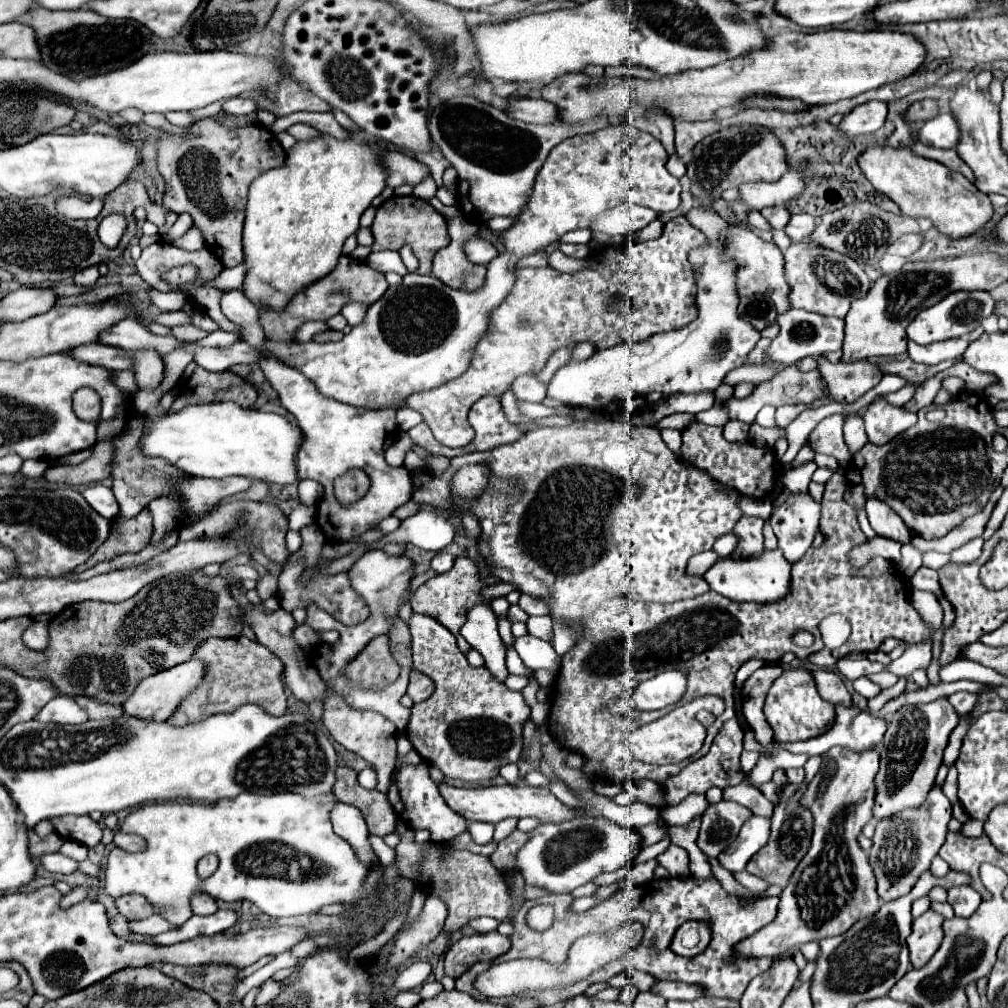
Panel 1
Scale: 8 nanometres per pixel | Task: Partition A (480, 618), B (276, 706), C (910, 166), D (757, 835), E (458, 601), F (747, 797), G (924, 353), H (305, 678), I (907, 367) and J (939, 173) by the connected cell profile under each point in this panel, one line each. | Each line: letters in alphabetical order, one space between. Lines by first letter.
A
B
C J
D
E
F
G
H
I

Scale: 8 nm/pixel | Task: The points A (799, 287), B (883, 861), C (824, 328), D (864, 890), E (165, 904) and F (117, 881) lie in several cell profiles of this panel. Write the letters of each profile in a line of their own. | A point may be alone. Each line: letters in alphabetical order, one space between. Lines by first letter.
A
B
C
D
E F

